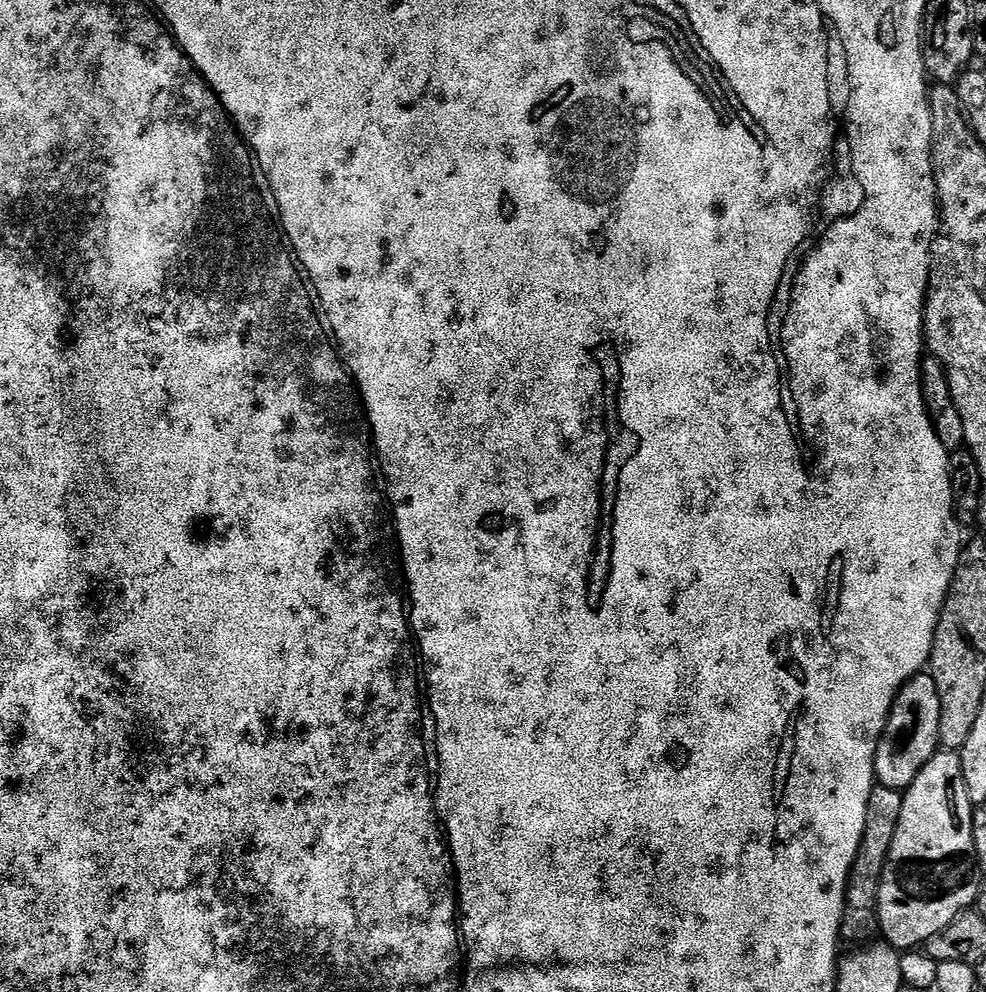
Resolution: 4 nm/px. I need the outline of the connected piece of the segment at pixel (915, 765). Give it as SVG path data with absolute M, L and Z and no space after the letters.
M921 674L907 680L898 690L888 715L884 732L876 742L876 784L887 788L906 790L922 774L922 766L930 762L930 758L940 748L940 723L942 722L942 702L938 702L938 686L934 686L931 674Z

